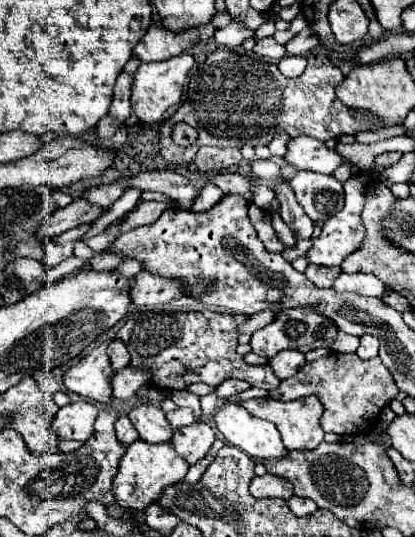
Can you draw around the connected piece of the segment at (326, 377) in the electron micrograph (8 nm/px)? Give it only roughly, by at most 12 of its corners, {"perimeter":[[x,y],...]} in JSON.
{"perimeter":[[329,352],[269,396],[315,394],[321,428],[377,426],[399,388],[381,358]]}

